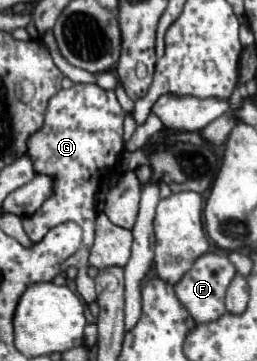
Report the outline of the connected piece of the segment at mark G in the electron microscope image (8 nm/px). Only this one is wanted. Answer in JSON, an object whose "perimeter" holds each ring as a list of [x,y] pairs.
{"perimeter":[[[74,84],[68,90],[60,90],[50,98],[46,110],[44,126],[28,140],[28,156],[34,162],[38,174],[48,174],[56,178],[54,194],[40,206],[38,212],[24,218],[24,230],[32,242],[40,242],[48,230],[64,222],[76,222],[84,230],[82,246],[72,254],[62,266],[76,266],[78,278],[76,292],[80,298],[90,304],[96,300],[94,280],[88,278],[88,254],[94,242],[94,192],[100,186],[100,180],[114,168],[118,154],[124,148],[122,140],[122,122],[126,112],[118,104],[114,90],[102,90],[96,84]]]}

